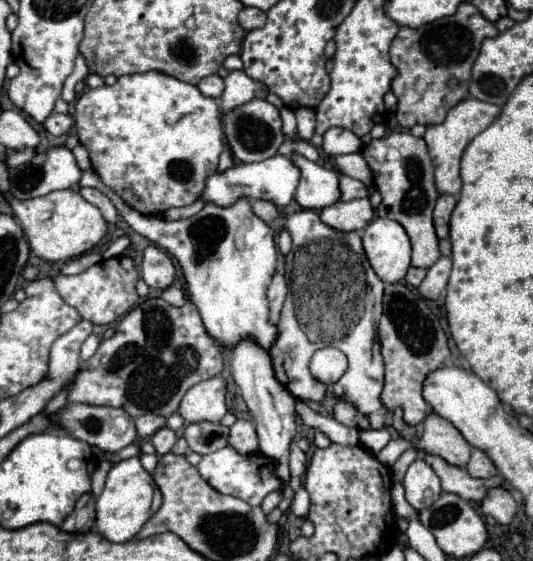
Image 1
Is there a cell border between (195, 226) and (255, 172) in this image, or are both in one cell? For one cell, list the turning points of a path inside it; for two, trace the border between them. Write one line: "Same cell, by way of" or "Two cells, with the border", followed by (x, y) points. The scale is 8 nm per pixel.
Two cells, with the border (205, 202), (212, 202), (216, 203), (217, 206), (227, 207), (232, 206), (232, 203), (235, 203), (236, 199), (239, 198), (249, 198), (251, 200)

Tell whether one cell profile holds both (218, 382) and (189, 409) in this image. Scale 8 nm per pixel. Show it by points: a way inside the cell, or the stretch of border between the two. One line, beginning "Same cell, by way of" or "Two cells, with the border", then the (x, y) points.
Same cell, by way of (203, 397)

